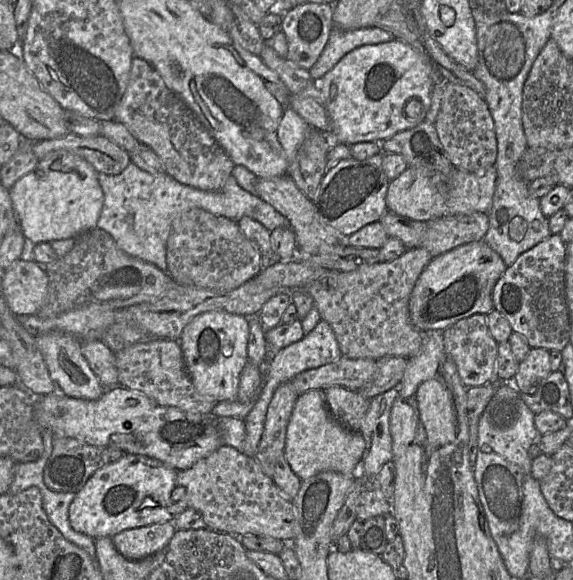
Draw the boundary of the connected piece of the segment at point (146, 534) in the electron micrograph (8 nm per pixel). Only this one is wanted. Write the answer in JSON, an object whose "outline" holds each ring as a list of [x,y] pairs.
{"outline":[[[163,522],[127,529],[111,539],[122,556],[138,561],[161,551],[170,542],[176,530],[173,522]]]}

